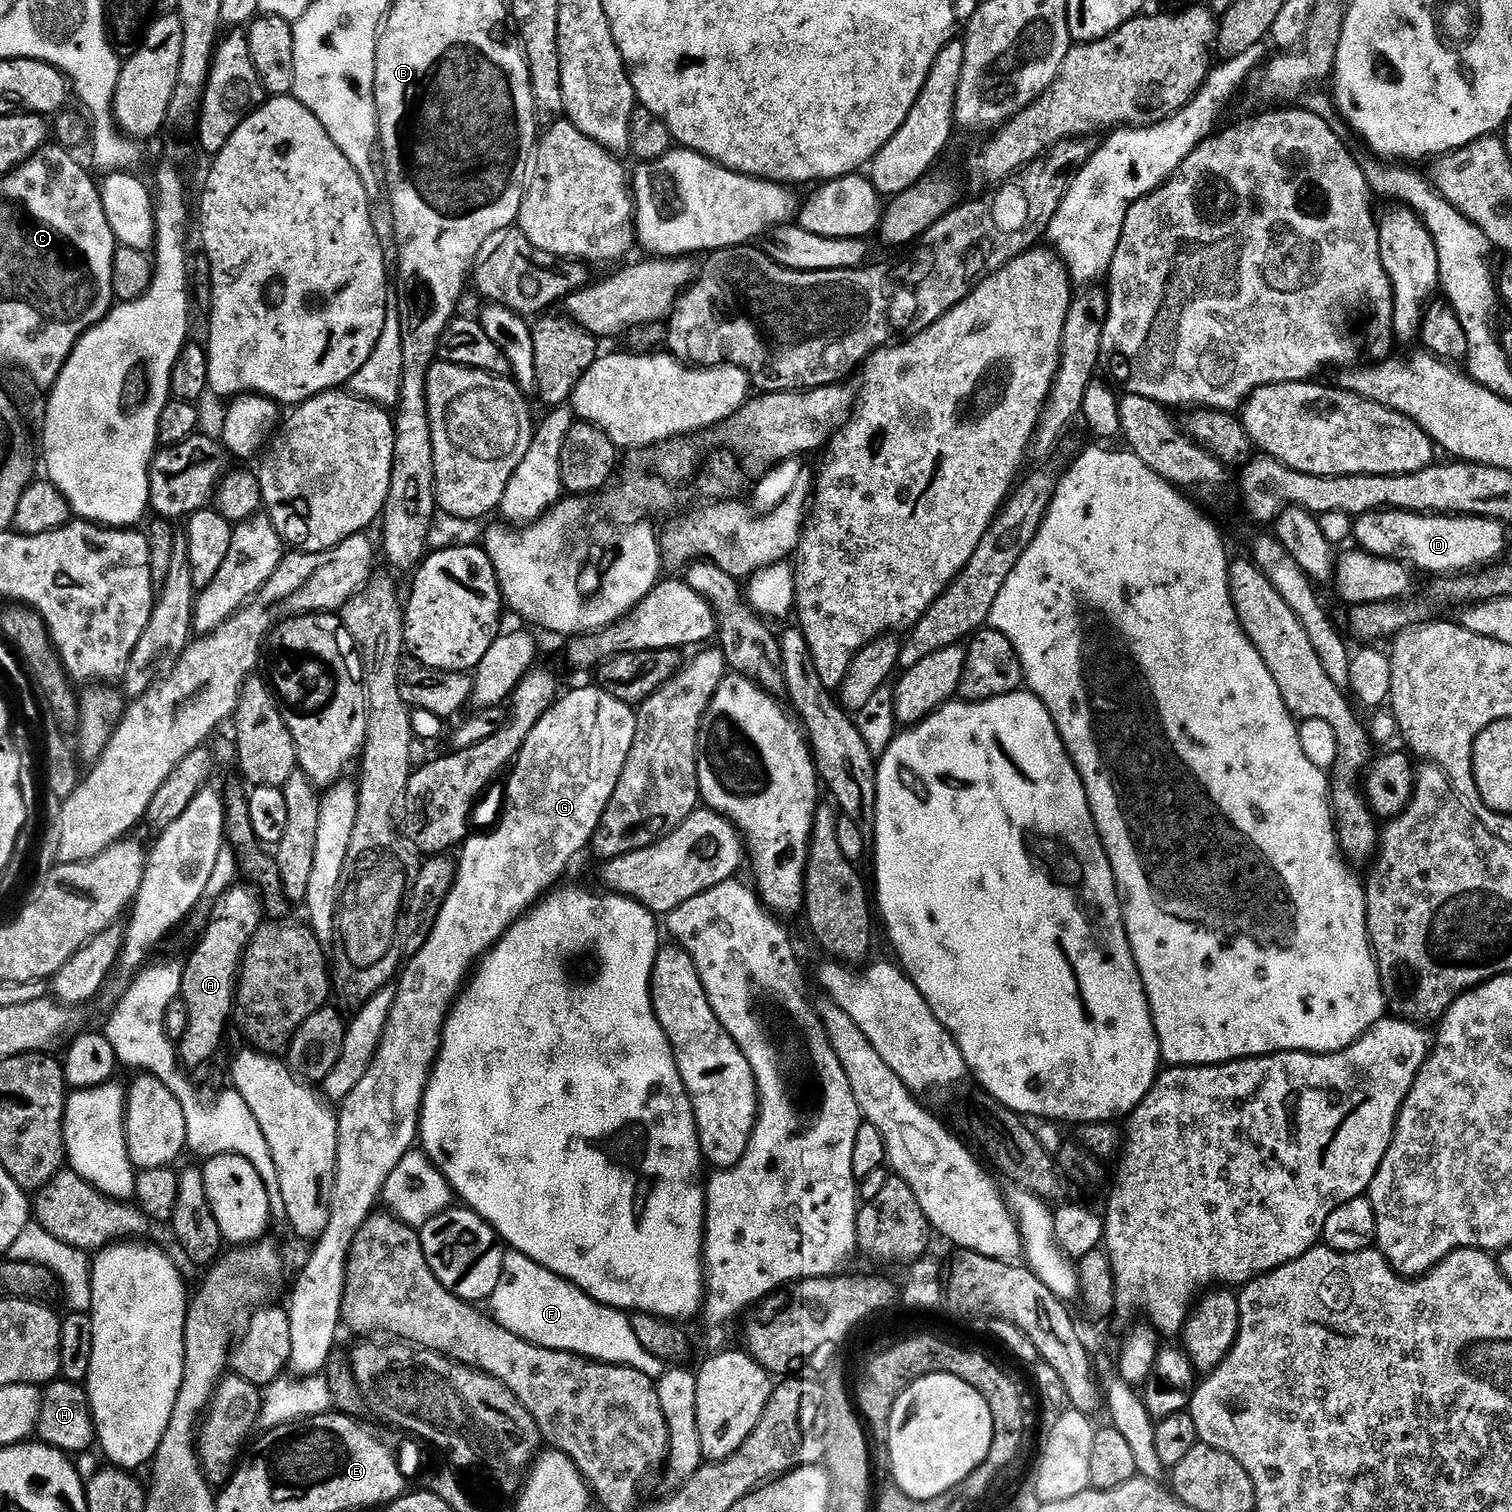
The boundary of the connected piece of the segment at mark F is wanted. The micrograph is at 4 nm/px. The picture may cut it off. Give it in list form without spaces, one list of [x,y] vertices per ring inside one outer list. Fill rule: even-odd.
[[[505,1251],[502,1274],[490,1297],[491,1304],[497,1325],[539,1348],[572,1352],[602,1364],[623,1364],[653,1378],[666,1371],[665,1361],[647,1352],[642,1342],[638,1342],[631,1319],[621,1309],[592,1300],[575,1284],[521,1252]]]

